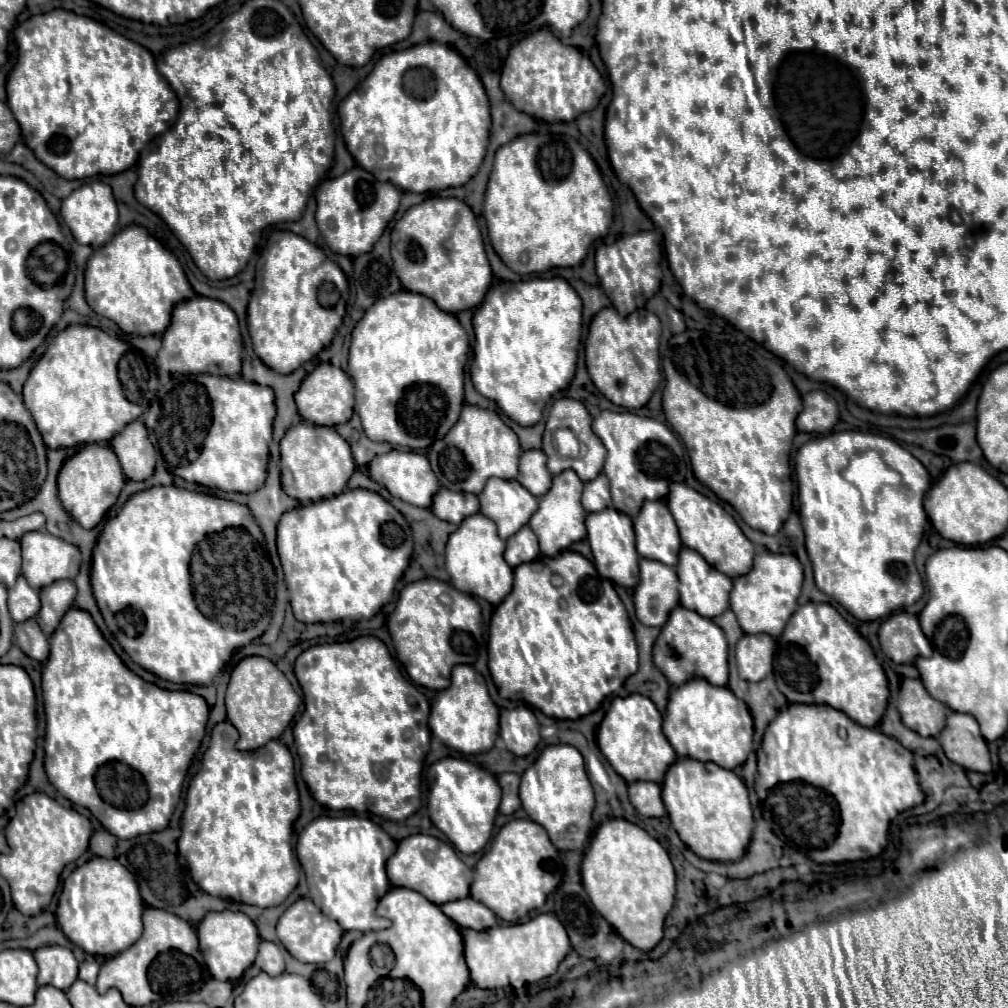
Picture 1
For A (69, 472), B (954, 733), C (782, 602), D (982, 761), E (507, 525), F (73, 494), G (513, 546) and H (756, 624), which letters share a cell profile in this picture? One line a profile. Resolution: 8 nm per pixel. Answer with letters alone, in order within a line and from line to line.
A F
B D
C H
E
G

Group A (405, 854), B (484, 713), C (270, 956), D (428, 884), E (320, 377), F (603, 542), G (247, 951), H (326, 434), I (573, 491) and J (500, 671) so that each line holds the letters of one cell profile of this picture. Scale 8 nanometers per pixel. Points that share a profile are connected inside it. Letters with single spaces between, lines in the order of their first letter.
A D
B
C
E
F
G
H
I
J

